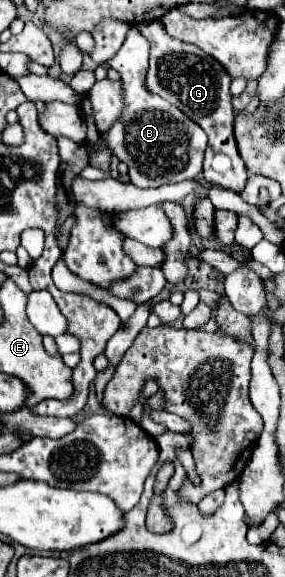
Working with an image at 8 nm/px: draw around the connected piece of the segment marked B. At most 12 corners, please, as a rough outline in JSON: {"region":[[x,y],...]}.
{"region":[[132,24],[108,62],[128,106],[112,154],[138,188],[196,178],[208,143],[146,90],[148,40]]}

